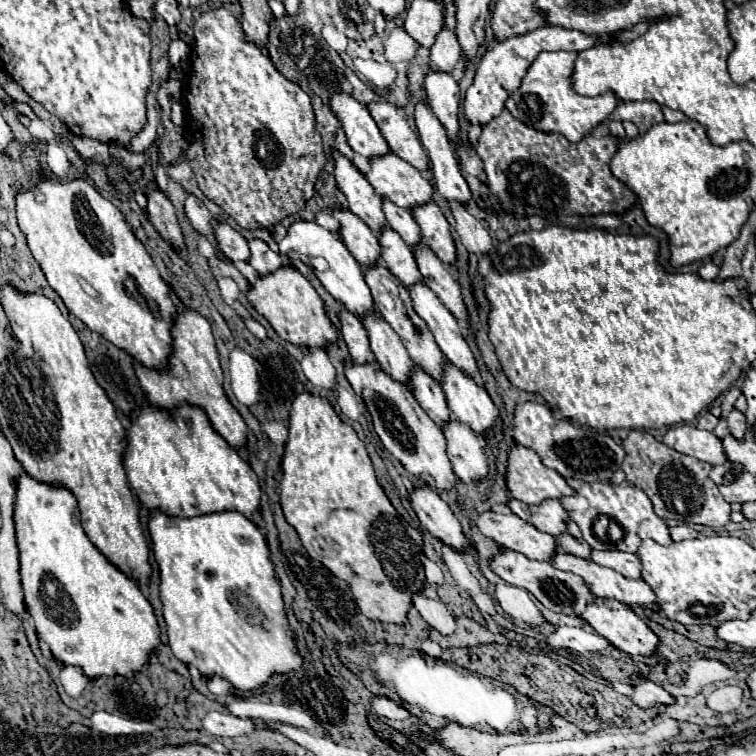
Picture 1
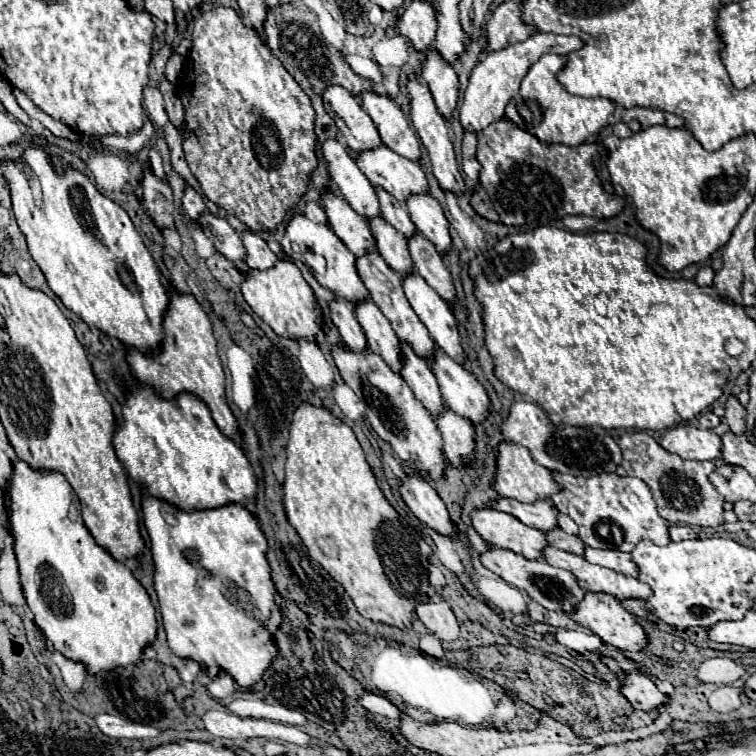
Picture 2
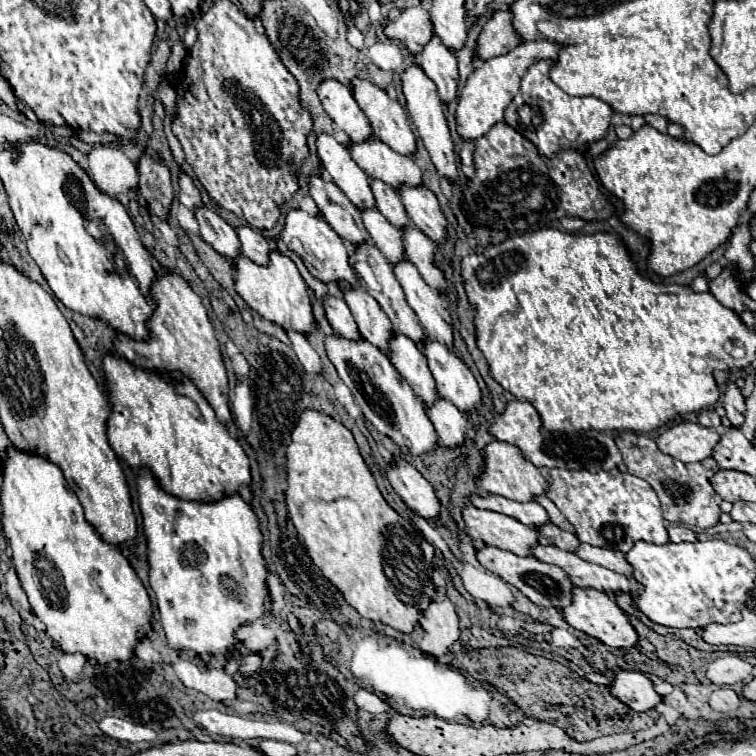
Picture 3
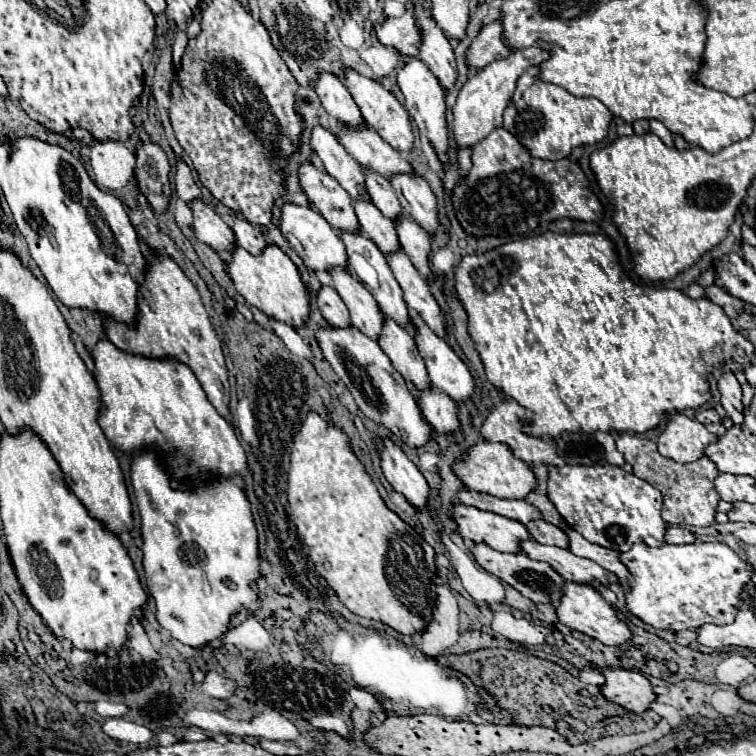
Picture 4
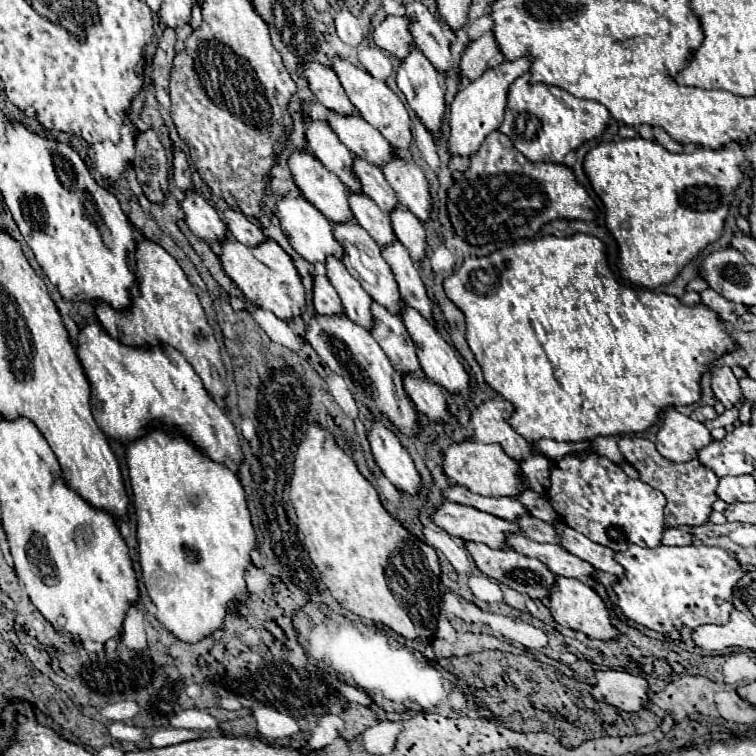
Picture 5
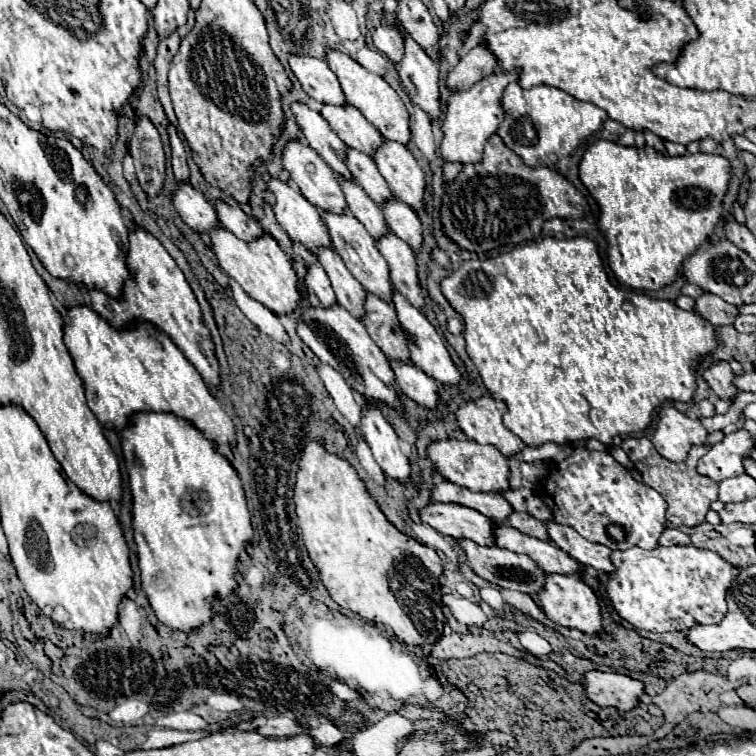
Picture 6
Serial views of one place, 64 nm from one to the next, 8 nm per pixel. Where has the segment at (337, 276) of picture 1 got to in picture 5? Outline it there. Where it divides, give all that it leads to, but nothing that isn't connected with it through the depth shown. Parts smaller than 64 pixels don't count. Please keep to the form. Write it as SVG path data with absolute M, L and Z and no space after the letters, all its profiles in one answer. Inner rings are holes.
M282 196L280 198L280 202L278 202L278 220L280 220L280 224L282 224L282 230L284 230L284 234L288 236L288 240L300 254L300 256L304 256L308 262L324 262L324 258L328 256L328 254L334 254L334 256L338 256L338 258L342 258L342 252L340 252L340 244L336 244L336 240L334 240L334 236L332 236L332 226L330 226L330 222L326 220L326 216L320 212L320 210L316 210L304 196L300 196L300 198L292 198L292 196Z

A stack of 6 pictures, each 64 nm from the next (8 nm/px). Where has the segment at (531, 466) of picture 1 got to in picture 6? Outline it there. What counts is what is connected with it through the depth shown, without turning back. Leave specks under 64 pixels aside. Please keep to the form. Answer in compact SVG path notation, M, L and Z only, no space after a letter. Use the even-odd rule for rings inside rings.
M434 440L426 448L426 458L432 462L438 474L442 474L448 482L464 486L474 492L504 492L508 490L508 462L506 458L492 446L482 446L474 440Z

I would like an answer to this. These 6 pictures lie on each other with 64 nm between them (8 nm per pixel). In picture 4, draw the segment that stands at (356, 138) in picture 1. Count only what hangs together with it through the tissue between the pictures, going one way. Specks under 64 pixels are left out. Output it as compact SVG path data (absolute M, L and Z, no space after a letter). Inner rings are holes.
M320 72L314 84L314 90L322 100L324 110L338 122L344 122L348 126L358 126L364 122L350 92L344 88L344 84L338 80L336 74Z

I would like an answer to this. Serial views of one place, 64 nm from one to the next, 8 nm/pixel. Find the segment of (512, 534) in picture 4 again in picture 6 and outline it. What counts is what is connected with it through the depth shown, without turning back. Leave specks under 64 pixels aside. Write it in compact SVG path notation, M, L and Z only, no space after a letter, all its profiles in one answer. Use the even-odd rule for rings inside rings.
M430 502L428 506L424 506L420 510L420 520L424 524L432 526L434 530L438 530L440 534L452 536L454 540L468 538L468 540L474 540L480 546L492 546L494 544L494 534L492 534L494 522L490 518L486 518L484 514L480 514L478 510L472 510L472 508L466 508L466 506L460 506L460 504L434 504L434 502Z

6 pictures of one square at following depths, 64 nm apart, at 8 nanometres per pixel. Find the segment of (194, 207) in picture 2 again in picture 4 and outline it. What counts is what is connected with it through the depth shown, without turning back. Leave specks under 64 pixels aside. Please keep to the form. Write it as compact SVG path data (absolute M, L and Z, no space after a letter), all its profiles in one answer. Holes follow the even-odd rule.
M178 158L174 180L176 180L176 192L178 192L178 196L180 196L184 202L190 202L190 200L194 200L194 198L200 198L200 190L198 190L198 186L194 184L194 178L192 178L192 174L190 174L190 168L188 168L188 164L186 164L182 158Z

